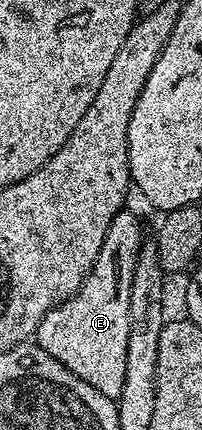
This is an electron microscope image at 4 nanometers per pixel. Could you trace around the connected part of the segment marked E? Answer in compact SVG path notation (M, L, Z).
M129 209L112 217L104 245L78 292L71 299L54 307L40 321L36 342L60 365L64 365L80 381L88 381L92 389L104 397L117 400L124 386L124 368L128 358L128 289L132 289L132 273L140 253L144 236L142 223Z

